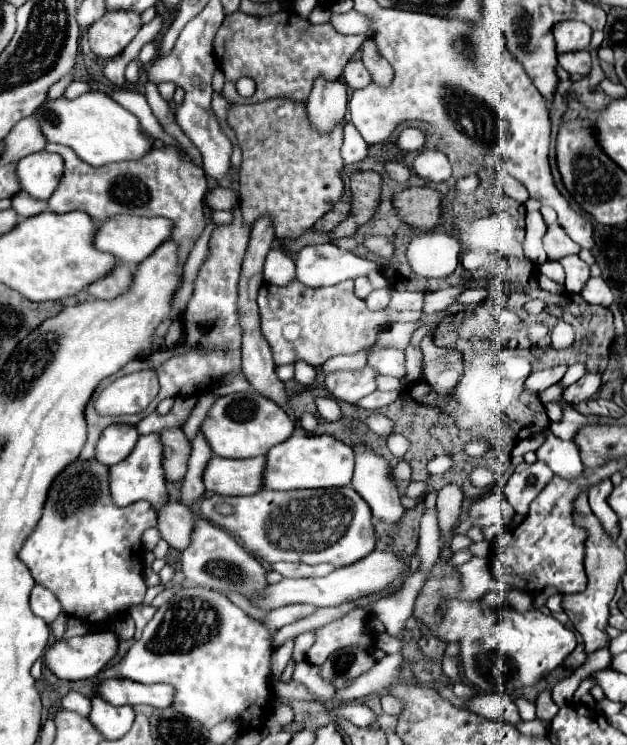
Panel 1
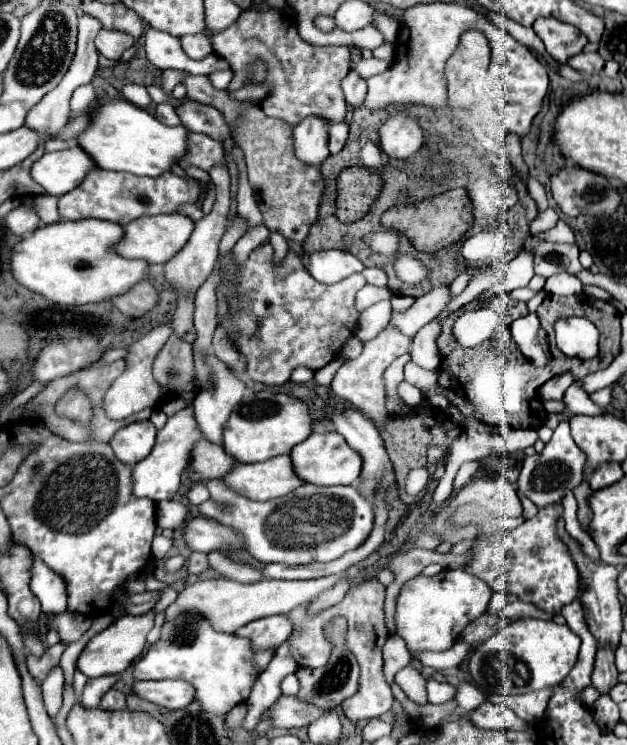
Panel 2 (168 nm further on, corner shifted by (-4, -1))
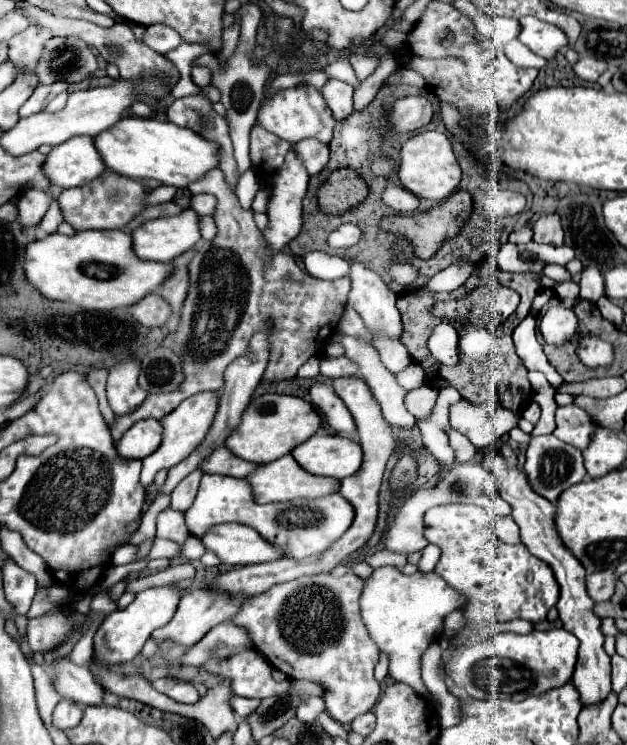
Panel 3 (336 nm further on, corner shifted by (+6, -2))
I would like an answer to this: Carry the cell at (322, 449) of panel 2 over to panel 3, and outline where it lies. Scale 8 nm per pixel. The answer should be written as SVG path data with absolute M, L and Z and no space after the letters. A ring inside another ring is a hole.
M314 435L292 451L294 459L312 475L344 479L362 465L362 447L358 441L342 435Z

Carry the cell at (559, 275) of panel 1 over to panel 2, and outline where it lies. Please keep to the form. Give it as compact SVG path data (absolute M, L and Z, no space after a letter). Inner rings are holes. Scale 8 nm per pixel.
M554 274L546 280L546 286L544 286L546 292L550 294L560 294L560 296L570 296L570 294L578 294L582 292L582 282L572 276L572 274Z

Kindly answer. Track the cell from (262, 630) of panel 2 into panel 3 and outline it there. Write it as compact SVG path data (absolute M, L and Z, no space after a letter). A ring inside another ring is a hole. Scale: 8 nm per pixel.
M222 623L208 631L208 635L204 635L196 645L192 645L184 653L184 659L180 659L180 663L200 667L208 657L230 657L250 647L252 641L242 627L234 623Z

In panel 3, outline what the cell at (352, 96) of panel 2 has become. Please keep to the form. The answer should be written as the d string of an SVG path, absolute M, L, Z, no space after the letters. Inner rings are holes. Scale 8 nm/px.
M330 79L320 89L320 93L326 99L326 103L332 111L332 117L336 121L342 121L352 113L352 93L354 93L352 85L344 83L344 81L338 81L338 79Z

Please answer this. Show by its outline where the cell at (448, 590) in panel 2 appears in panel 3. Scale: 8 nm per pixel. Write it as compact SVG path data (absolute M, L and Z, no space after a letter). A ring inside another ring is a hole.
M390 565L374 569L372 575L364 579L360 611L374 643L390 655L388 677L398 683L410 685L420 695L426 695L428 689L424 687L420 677L420 657L440 635L444 617L460 609L462 605L464 597L436 573L404 575Z

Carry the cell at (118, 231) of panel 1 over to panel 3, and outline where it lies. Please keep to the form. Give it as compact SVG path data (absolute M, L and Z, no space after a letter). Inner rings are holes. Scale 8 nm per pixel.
M186 209L174 217L146 221L132 231L134 251L146 261L174 261L200 241L200 215Z

